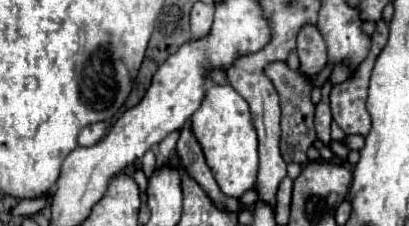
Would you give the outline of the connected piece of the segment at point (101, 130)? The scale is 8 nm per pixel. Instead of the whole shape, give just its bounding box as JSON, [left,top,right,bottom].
[79,122,105,146]

